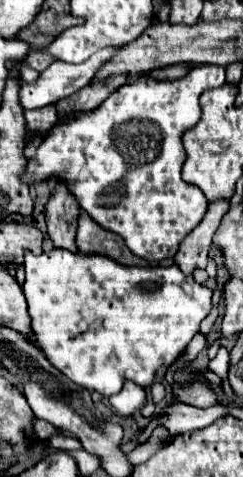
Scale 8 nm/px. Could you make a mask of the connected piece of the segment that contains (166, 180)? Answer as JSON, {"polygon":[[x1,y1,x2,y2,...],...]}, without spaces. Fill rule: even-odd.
{"polygon":[[199,65,187,73,187,77,175,81,159,81,149,75,137,75,133,81,111,93,101,107,81,115,69,115,61,119,61,123,53,125,35,155,29,159,21,175,23,183,31,185,47,179,63,181,67,191,75,197,79,209,87,211,103,229,121,235,135,255,151,263,173,259,185,235,201,223,207,211,205,195,181,179,181,167,185,161,181,139,189,125,195,125,201,119,199,97,207,89,221,85,225,85,225,69,217,65]]}

